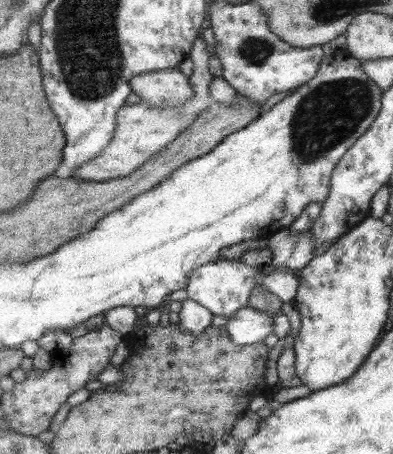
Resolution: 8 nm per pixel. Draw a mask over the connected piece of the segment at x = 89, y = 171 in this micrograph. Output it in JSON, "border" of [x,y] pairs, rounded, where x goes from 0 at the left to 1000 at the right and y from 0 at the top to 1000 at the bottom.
{"border":[[[511,81],[491,97],[478,126],[489,134],[489,163],[478,163],[481,185],[491,200],[491,211],[453,238],[382,238],[369,225],[313,233],[298,247],[298,282],[290,300],[280,306],[277,322],[270,322],[249,348],[229,350],[204,368],[188,368],[178,377],[178,390],[198,396],[224,396],[239,401],[272,399],[280,394],[310,392],[338,383],[372,357],[372,350],[389,348],[402,333],[420,330],[463,286],[483,278],[494,262],[504,260],[524,233],[534,233],[532,194],[545,176],[542,163],[532,156],[534,115],[524,108],[524,95]]]}

